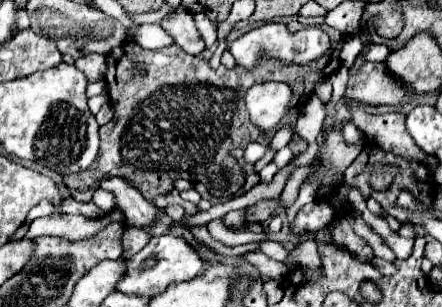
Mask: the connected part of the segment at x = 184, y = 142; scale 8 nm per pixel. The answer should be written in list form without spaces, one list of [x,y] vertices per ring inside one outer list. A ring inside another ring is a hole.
[[[328,29],[326,31],[330,35],[332,47],[330,51],[308,63],[308,65],[282,65],[282,63],[272,63],[272,61],[262,61],[254,71],[244,71],[242,67],[234,67],[234,69],[226,69],[224,65],[220,65],[218,69],[210,69],[208,61],[188,55],[182,51],[182,47],[178,45],[170,45],[158,51],[146,51],[142,49],[138,43],[122,43],[118,49],[114,49],[108,59],[106,59],[106,85],[108,85],[108,93],[110,93],[110,101],[114,107],[114,119],[100,127],[100,155],[98,159],[88,167],[88,171],[94,173],[96,181],[90,181],[86,177],[86,173],[76,173],[76,175],[68,175],[64,181],[70,187],[70,195],[76,201],[90,201],[92,199],[92,191],[98,187],[98,179],[100,177],[110,177],[110,175],[122,175],[128,177],[136,187],[140,187],[142,195],[152,201],[156,199],[156,195],[168,195],[174,189],[174,181],[180,179],[180,173],[188,173],[198,181],[206,179],[206,171],[212,165],[222,165],[222,167],[232,167],[232,155],[230,151],[240,147],[246,149],[248,143],[262,143],[268,145],[270,143],[270,135],[262,135],[260,131],[256,131],[256,127],[252,127],[250,119],[248,119],[248,109],[244,103],[244,93],[250,89],[250,85],[256,83],[266,83],[266,81],[284,81],[292,87],[292,103],[294,107],[290,107],[288,115],[290,115],[290,125],[296,127],[296,121],[300,117],[300,109],[306,103],[306,99],[312,95],[312,85],[314,81],[326,79],[330,77],[338,67],[340,67],[340,51],[342,45],[346,41],[348,35],[336,31],[336,29]],[[134,65],[140,65],[142,71],[138,73],[134,69]]]

